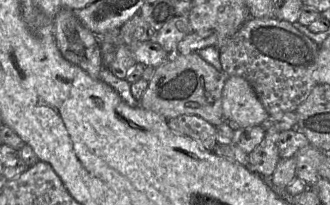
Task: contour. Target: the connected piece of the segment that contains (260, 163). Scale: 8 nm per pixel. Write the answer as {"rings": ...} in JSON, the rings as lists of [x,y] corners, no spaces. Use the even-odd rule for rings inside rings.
{"rings":[[[266,125],[266,133],[261,144],[248,156],[250,170],[269,180],[280,160],[278,153],[279,132],[274,126]]]}

